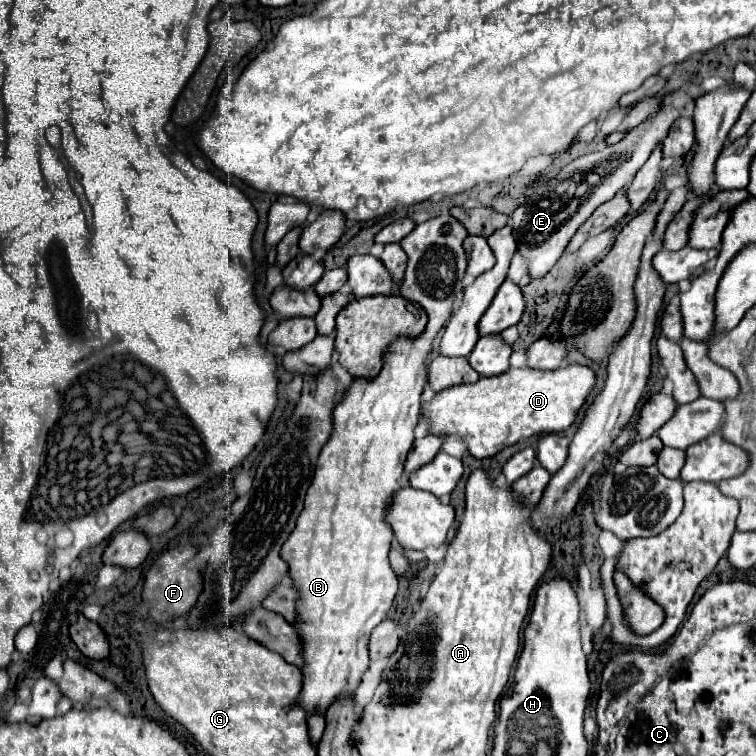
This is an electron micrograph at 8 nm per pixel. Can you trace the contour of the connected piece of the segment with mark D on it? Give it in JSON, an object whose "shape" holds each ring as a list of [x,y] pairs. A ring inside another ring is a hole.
{"shape":[[[540,338],[528,346],[526,356],[528,368],[510,368],[500,376],[480,376],[474,384],[458,384],[438,392],[424,404],[422,412],[428,420],[428,434],[456,434],[466,442],[468,452],[482,460],[492,458],[522,438],[566,430],[576,420],[578,410],[594,386],[592,368],[582,364],[558,368],[566,358],[566,346],[560,340]]]}

